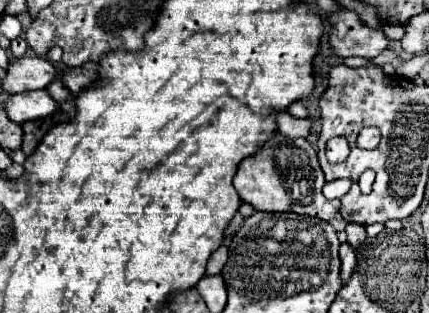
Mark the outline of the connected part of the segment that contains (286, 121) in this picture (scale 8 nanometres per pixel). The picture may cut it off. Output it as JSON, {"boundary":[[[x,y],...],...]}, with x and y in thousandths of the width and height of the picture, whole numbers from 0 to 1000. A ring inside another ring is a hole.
{"boundary":[[[650,361],[646,367],[646,393],[650,393],[650,425],[664,438],[716,438],[720,412],[725,412],[725,387],[720,380],[688,380],[674,361]]]}

